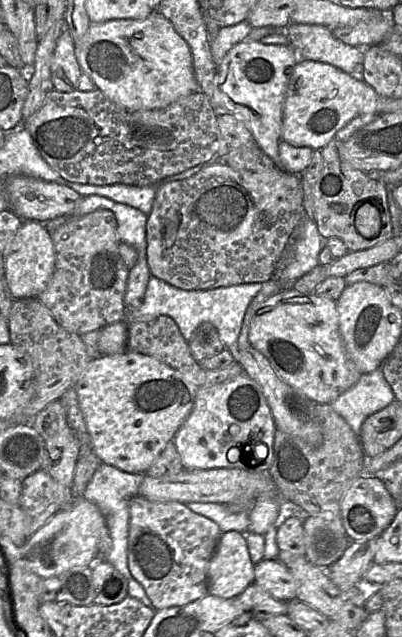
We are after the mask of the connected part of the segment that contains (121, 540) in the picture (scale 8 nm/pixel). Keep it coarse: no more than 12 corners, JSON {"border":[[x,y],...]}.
{"border":[[101,463],[83,497],[106,520],[103,559],[127,580],[128,596],[155,611],[127,565],[129,501],[145,474]]}

